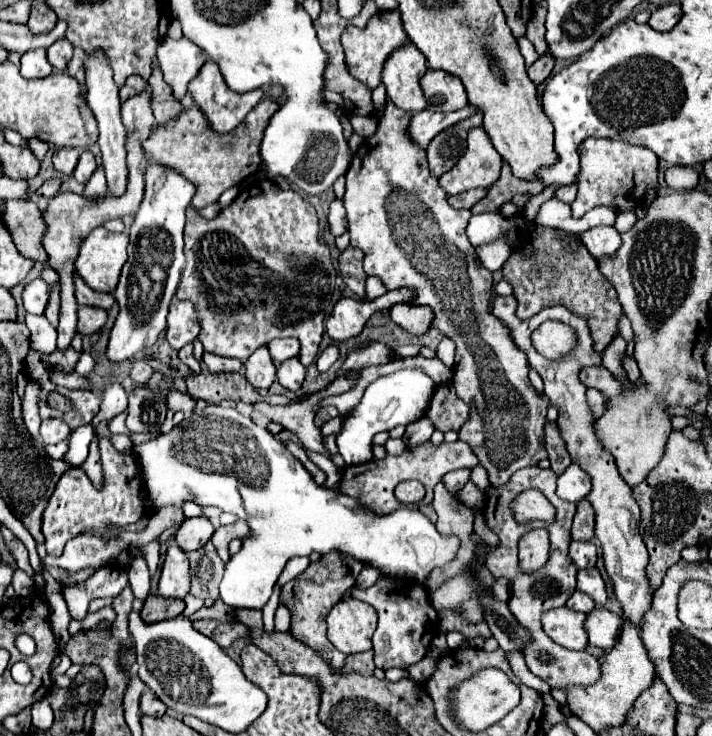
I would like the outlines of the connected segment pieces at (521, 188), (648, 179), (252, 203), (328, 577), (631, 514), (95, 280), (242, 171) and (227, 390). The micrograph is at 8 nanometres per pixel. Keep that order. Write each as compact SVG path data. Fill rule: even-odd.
M504 162L500 171L500 177L496 184L488 190L488 196L484 200L480 200L474 208L471 208L472 214L479 214L483 212L500 212L500 206L510 202L516 194L540 194L546 186L542 182L524 182L520 178L514 178L514 174L510 172L510 166Z
M586 138L580 144L578 154L582 170L576 182L576 200L570 204L572 218L582 218L596 206L612 206L616 212L632 210L634 206L626 206L628 200L640 202L646 194L646 188L658 184L658 158L646 146L632 146L624 140L612 138Z
M268 178L264 180L256 180L248 186L244 186L240 190L240 194L236 196L236 200L226 206L224 210L220 210L220 214L214 220L206 220L202 218L192 206L188 206L186 210L186 228L184 228L184 256L186 256L186 266L182 270L182 280L176 292L178 300L190 300L198 312L198 322L200 322L200 336L198 340L204 346L204 352L212 352L218 356L228 356L228 358L238 358L238 360L246 360L254 350L258 350L260 346L266 346L270 340L274 338L286 338L286 336L294 336L300 340L300 362L304 366L310 366L318 354L320 348L320 340L324 334L324 316L326 310L330 308L330 300L332 300L332 292L334 292L334 278L336 278L336 270L330 262L330 250L326 246L322 246L318 242L318 216L316 216L316 208L304 200L298 192L294 190L280 190L276 182L270 182Z
M338 554L322 556L320 562L314 562L308 566L306 572L302 572L298 578L294 578L288 586L284 586L284 594L290 596L290 600L284 600L282 604L288 606L292 614L292 636L300 640L302 644L316 650L328 664L332 674L342 674L346 666L346 656L340 654L326 638L326 616L332 610L334 604L338 604L344 594L354 586L358 574L362 570L362 564L354 558L340 558Z
M496 296L494 302L492 302L492 314L496 318L500 318L500 322L510 330L510 336L512 336L514 344L526 354L530 366L542 376L544 394L550 398L550 404L558 410L556 426L560 430L560 436L566 442L566 448L568 448L572 460L576 464L580 464L582 470L592 480L592 490L590 490L590 494L586 498L594 506L594 512L596 512L596 538L602 544L602 556L604 556L606 572L608 572L608 576L610 576L610 580L614 584L616 598L622 602L624 616L630 622L636 622L636 626L640 626L642 624L642 616L648 612L648 606L652 604L648 578L644 574L646 564L648 564L648 550L646 550L644 540L642 540L640 530L638 530L640 508L638 508L636 500L632 498L630 486L620 478L620 474L616 470L616 464L614 464L614 456L608 450L604 450L604 446L600 444L600 440L598 440L598 436L594 432L596 416L592 414L592 410L588 406L586 386L578 378L578 372L580 372L582 366L602 366L602 354L594 350L594 340L590 336L588 322L584 318L576 316L574 312L570 312L564 306L550 306L550 308L540 310L536 316L532 316L528 320L520 320L516 316L516 298L514 296ZM546 320L568 322L580 334L580 346L576 346L576 352L570 354L568 358L560 360L560 362L544 360L536 352L536 348L532 346L530 334Z
M94 228L80 246L76 270L96 292L114 292L120 270L128 258L128 234L114 234L106 228Z
M266 98L258 106L254 106L254 110L244 118L244 126L238 126L228 134L216 134L214 130L208 130L208 122L204 122L204 114L200 114L200 108L192 106L188 110L182 110L178 118L168 120L166 124L154 124L150 136L142 142L142 150L148 162L170 168L188 178L196 186L192 206L200 210L216 202L220 194L230 186L258 172L262 134L276 110L278 104Z
M200 372L186 378L188 394L194 400L206 400L208 404L218 404L222 400L234 402L268 402L268 404L288 404L290 400L282 394L262 396L258 390L252 390L252 384L242 374L210 374Z

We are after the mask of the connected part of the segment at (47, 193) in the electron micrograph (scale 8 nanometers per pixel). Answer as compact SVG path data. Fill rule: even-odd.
M50 178L50 180L46 180L46 182L42 184L42 188L40 188L36 194L38 194L38 196L44 196L44 198L52 198L52 196L58 194L60 184L62 184L60 178Z

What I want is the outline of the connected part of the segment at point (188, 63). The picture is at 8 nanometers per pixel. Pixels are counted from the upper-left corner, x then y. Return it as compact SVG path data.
M182 36L180 40L162 40L156 56L164 72L164 80L174 90L176 100L186 94L188 82L208 60L208 56L186 36Z

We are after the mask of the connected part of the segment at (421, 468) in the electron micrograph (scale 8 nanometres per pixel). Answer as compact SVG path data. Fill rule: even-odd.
M428 440L420 446L416 446L414 450L406 448L400 456L390 456L388 454L384 460L370 460L370 462L358 464L358 466L344 468L344 474L342 474L342 480L340 480L338 488L340 488L340 492L344 492L348 496L358 498L370 510L376 510L376 514L388 514L390 510L396 510L396 508L404 506L394 496L394 488L396 488L398 482L420 480L426 488L426 496L422 498L422 504L430 504L432 502L432 488L442 480L444 474L448 474L452 470L458 470L458 468L474 468L474 466L478 466L478 458L466 442L456 440L452 444L442 442L440 446L434 446Z

